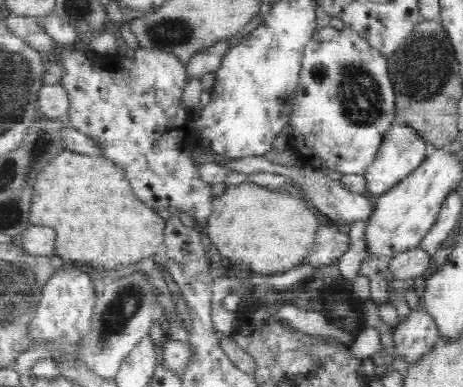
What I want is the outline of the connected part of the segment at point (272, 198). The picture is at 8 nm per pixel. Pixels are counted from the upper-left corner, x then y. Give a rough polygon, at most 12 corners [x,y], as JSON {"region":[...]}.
{"region":[[253,182],[212,201],[207,235],[238,271],[306,263],[305,199]]}

